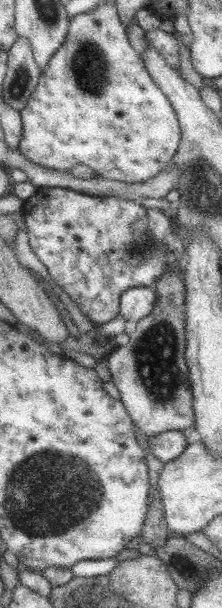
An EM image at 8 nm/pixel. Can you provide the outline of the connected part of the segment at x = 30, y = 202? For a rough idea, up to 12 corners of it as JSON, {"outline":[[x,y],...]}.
{"outline":[[36,187],[28,244],[91,323],[176,258],[169,212]]}

